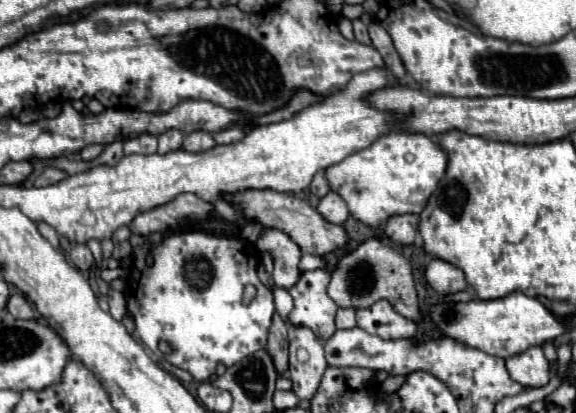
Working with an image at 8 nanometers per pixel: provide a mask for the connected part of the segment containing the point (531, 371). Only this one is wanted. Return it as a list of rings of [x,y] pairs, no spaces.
[[[527,348],[527,352],[521,352],[521,354],[515,354],[511,358],[505,360],[507,364],[507,372],[509,376],[519,382],[521,386],[525,388],[539,388],[539,386],[545,386],[551,378],[551,362],[543,356],[543,350],[541,348]]]

